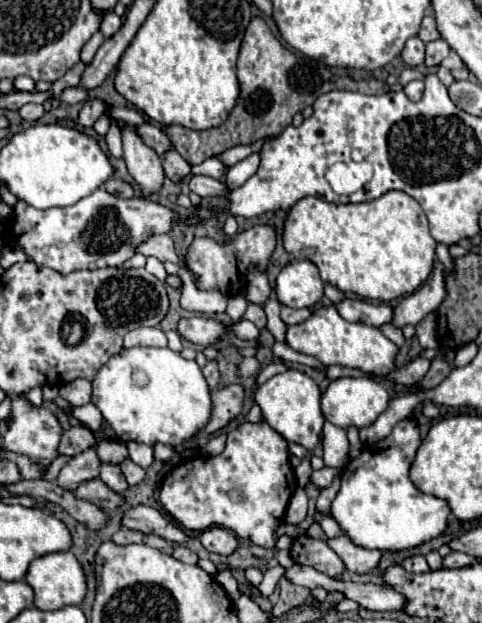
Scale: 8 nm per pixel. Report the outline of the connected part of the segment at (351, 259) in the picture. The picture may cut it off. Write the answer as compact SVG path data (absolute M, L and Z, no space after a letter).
M387 191L379 199L345 205L301 197L283 225L287 253L313 261L325 283L363 299L395 301L413 293L433 271L435 245L421 205L403 191Z

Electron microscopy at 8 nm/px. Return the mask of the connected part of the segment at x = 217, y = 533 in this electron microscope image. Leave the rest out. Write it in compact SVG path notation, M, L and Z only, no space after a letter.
M223 527L207 529L199 535L199 539L207 551L213 551L219 555L231 555L237 549L237 537Z

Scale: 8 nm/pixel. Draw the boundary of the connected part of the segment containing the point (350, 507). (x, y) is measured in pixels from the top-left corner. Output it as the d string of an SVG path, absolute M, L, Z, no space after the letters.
M403 419L393 427L393 433L389 437L363 449L357 459L345 465L341 473L341 489L331 505L331 513L341 525L341 529L349 533L349 537L353 537L355 545L361 545L365 549L379 549L379 551L383 549L401 551L401 549L411 549L425 541L431 541L447 529L447 523L451 517L451 509L447 501L421 493L409 479L409 467L415 459L419 445L421 445L421 435L419 435L417 423L413 419Z

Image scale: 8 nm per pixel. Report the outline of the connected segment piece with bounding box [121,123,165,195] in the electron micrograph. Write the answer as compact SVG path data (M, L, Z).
M123 125L123 159L131 177L141 185L143 195L151 195L163 185L163 163L161 157L143 143L141 135L133 125Z

